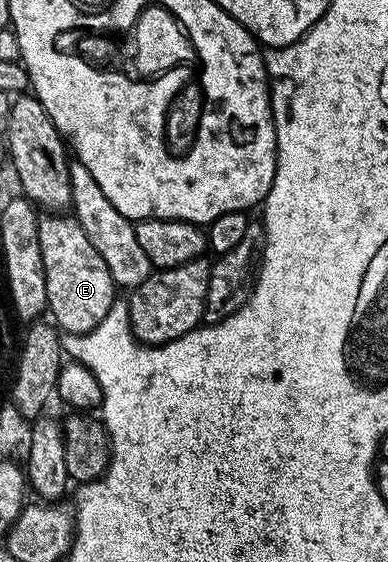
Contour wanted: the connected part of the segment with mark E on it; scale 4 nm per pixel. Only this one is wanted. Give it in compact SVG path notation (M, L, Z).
M48 213L39 218L38 245L42 249L42 265L46 277L48 311L55 326L70 335L84 335L117 302L118 286L113 281L106 262L86 237L85 230L70 215Z

